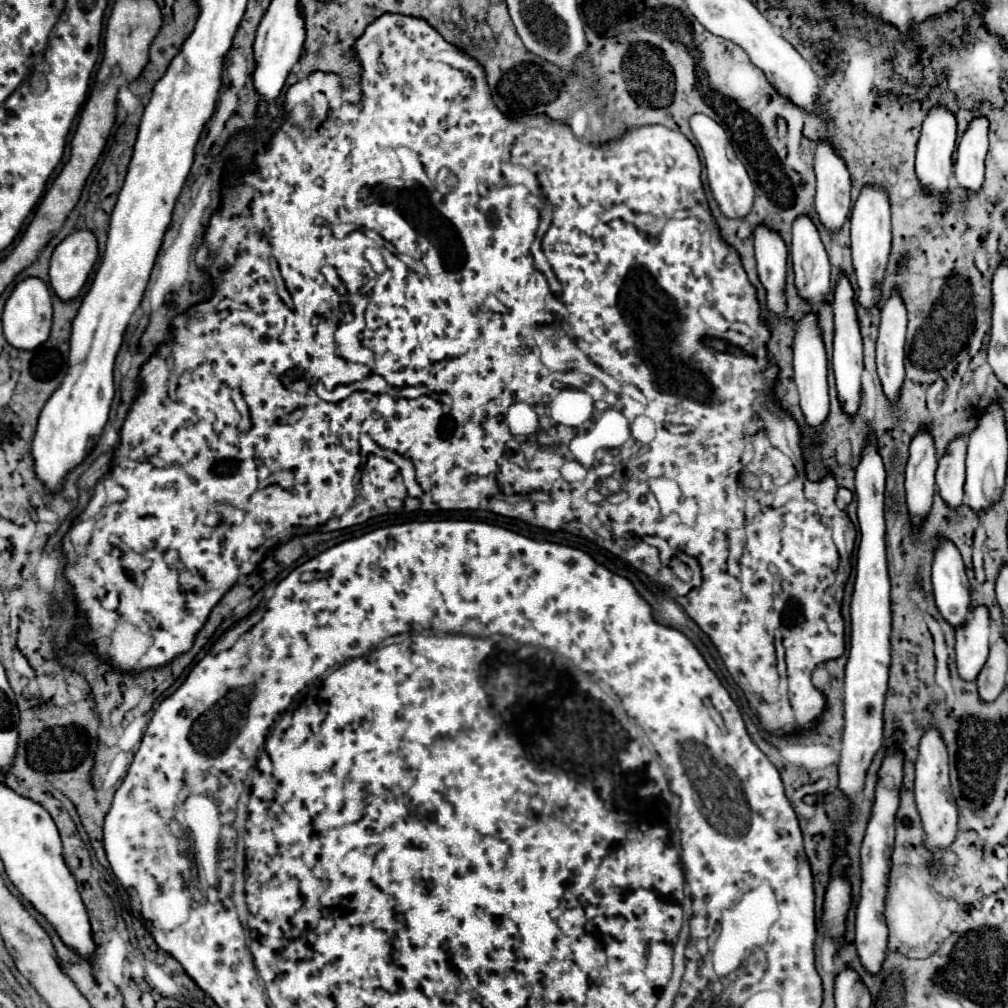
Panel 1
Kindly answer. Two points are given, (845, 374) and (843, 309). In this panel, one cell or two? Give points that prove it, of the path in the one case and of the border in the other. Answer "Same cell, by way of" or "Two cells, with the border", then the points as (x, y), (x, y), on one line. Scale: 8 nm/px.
Same cell, by way of (842, 342)

